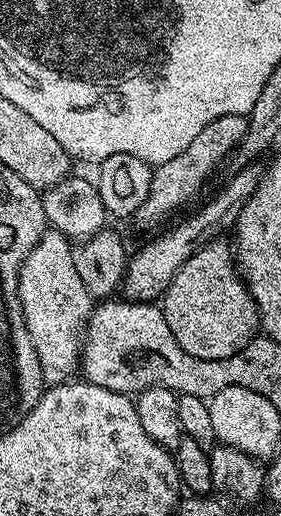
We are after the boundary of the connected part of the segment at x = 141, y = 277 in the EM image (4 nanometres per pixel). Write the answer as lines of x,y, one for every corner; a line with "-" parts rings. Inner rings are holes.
253,162
244,169
237,169
233,178
192,217
170,229
157,240
150,241
137,252
133,251
128,257
128,268
124,272
123,295
132,302
159,301
170,286
174,274
182,270
189,258
198,254
198,250
202,250
212,241
221,239
225,235
223,232
231,233
235,229
236,220
241,216
243,207
253,197
254,190
258,188
264,176
264,169
265,167
258,162

